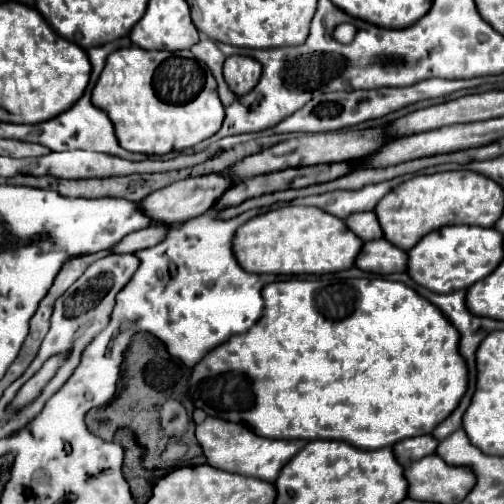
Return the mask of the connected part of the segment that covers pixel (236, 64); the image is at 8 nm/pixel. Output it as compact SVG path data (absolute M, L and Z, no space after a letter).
M233 55L225 59L225 69L223 69L225 81L229 85L229 89L241 97L245 93L249 93L261 77L261 63L251 59L251 57L241 57L241 55Z

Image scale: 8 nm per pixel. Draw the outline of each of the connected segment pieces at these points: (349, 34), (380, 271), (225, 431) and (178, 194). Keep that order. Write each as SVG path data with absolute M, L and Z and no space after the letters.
M343 23L343 25L339 25L339 27L335 29L333 37L335 37L339 43L351 43L353 37L355 37L355 33L357 33L357 27L355 27L355 25Z
M375 239L375 241L363 243L355 259L355 267L377 275L401 273L407 269L407 253L391 245L387 239Z
M207 417L201 425L197 425L197 441L203 447L203 453L207 457L207 463L229 471L229 473L239 473L239 475L247 475L247 477L257 477L263 481L273 483L281 471L281 467L297 453L301 451L301 447L305 447L307 441L301 439L293 439L293 441L283 441L283 439L267 439L267 437L259 437L253 431L245 429L243 425L235 425L223 419L215 419L215 417Z
M223 173L183 179L183 181L177 181L169 187L163 187L163 189L151 193L149 197L145 197L141 201L141 211L145 211L145 215L149 215L149 219L153 219L153 223L169 223L169 227L177 227L197 215L207 213L213 207L215 199L219 199L221 191L227 191L227 187L229 187L229 179Z

